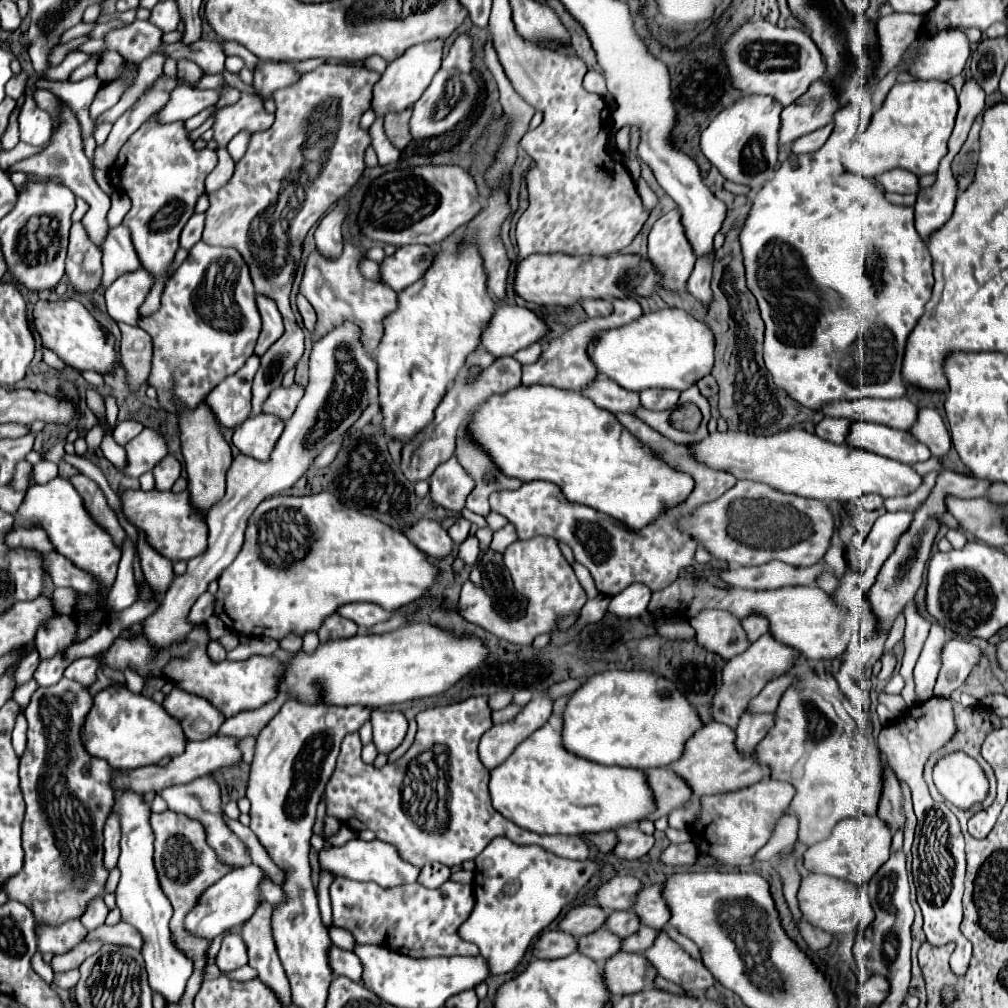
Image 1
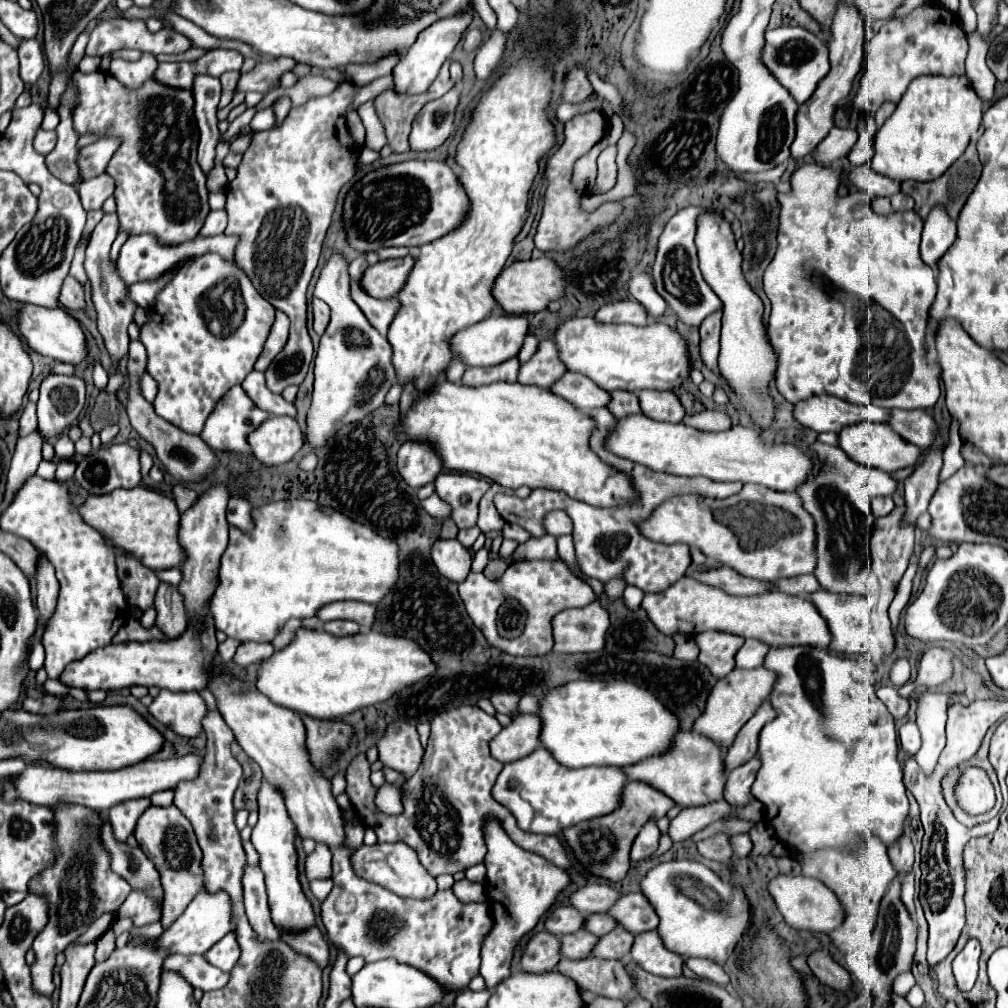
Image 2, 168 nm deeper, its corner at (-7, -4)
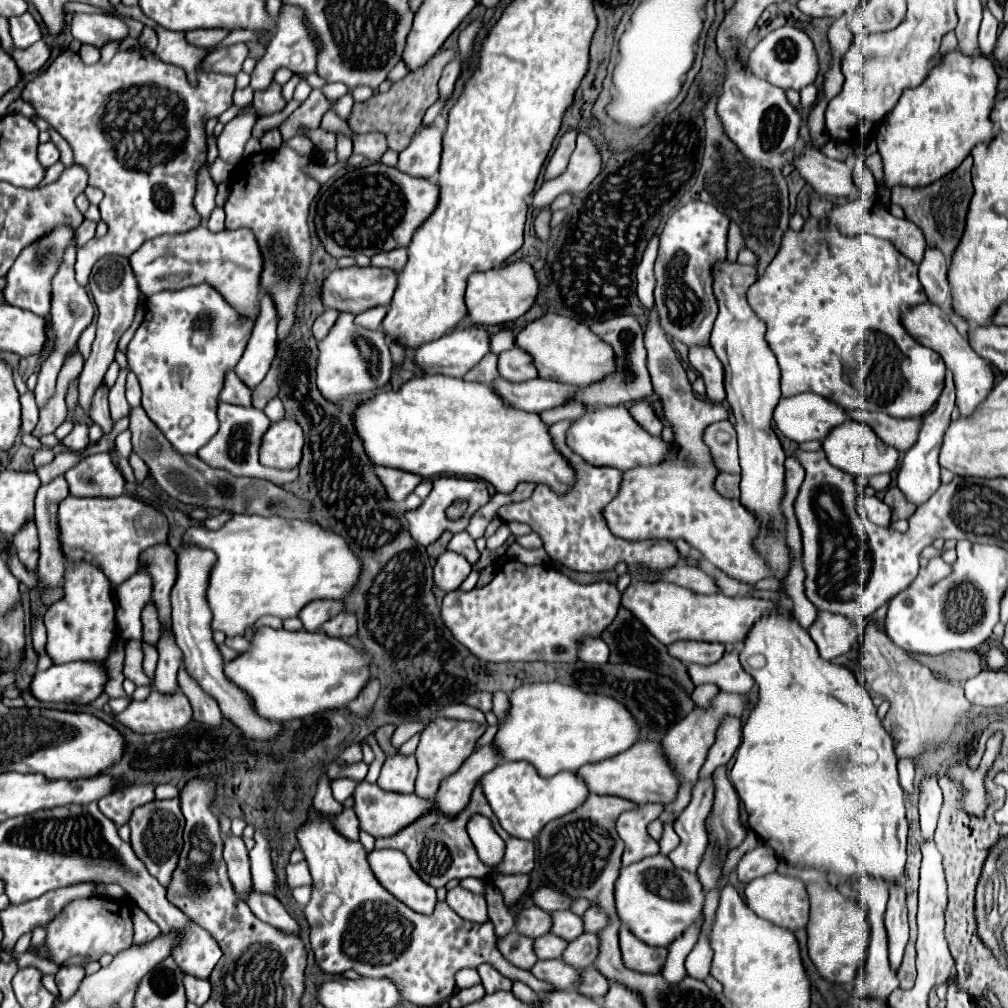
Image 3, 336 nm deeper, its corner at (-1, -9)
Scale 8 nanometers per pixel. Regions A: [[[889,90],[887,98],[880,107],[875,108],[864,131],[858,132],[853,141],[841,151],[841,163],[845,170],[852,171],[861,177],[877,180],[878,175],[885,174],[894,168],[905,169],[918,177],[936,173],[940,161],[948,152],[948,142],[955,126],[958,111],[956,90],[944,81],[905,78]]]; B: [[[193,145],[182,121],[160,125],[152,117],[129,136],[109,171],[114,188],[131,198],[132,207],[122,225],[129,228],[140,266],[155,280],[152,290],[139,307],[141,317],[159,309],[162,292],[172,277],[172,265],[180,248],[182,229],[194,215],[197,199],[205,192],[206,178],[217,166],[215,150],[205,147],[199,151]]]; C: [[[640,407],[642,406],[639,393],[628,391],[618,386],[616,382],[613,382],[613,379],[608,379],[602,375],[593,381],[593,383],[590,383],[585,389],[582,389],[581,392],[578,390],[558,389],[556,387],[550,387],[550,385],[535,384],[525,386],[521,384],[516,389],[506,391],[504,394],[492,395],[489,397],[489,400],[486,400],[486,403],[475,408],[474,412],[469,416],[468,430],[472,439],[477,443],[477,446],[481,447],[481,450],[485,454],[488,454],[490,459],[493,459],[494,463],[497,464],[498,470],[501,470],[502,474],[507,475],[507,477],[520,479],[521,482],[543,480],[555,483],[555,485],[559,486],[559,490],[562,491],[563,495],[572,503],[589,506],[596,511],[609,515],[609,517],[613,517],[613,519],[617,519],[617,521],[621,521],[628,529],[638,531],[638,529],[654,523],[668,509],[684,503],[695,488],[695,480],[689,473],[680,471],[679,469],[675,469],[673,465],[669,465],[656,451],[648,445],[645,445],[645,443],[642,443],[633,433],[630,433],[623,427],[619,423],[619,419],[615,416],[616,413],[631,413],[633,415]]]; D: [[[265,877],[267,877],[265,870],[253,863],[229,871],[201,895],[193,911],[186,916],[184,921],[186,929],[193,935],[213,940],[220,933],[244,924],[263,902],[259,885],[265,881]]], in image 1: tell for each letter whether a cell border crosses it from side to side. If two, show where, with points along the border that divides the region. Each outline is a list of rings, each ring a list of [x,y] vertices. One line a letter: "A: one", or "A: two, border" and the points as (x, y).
A: one
B: one
C: two, border (579, 392), (584, 394), (596, 406), (614, 414)
D: one

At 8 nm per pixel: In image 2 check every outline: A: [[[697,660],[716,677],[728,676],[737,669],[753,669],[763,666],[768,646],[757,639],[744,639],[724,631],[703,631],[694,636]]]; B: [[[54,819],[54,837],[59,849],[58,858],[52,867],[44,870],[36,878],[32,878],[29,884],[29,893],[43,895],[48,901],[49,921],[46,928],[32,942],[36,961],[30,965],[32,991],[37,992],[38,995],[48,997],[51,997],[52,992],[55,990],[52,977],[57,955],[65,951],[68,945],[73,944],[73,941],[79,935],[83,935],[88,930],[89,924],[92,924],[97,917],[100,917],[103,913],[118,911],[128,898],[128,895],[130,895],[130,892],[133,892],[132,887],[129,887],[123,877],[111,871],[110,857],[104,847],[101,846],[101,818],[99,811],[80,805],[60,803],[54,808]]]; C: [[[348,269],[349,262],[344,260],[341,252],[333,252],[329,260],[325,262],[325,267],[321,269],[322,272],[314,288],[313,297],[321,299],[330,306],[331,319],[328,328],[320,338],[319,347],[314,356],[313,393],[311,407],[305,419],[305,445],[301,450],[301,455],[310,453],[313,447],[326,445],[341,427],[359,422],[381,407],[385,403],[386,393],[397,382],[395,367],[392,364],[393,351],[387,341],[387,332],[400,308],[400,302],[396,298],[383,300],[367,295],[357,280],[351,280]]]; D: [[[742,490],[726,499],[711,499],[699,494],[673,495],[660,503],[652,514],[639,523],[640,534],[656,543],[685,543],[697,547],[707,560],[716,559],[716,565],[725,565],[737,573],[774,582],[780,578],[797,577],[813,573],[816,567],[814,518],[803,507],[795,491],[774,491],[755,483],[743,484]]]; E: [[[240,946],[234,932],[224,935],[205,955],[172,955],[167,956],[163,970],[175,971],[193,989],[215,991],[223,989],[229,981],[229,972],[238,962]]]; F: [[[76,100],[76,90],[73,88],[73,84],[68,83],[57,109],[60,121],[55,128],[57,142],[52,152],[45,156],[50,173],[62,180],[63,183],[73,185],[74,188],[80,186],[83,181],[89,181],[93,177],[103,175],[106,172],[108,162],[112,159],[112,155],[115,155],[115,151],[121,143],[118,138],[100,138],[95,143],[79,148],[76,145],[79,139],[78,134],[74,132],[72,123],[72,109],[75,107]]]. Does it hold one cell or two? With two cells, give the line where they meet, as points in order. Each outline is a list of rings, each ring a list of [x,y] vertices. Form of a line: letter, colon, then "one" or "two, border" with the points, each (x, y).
A: two, border (745, 639), (734, 655), (735, 667)
B: one
C: two, border (351, 280), (350, 297), (359, 306), (365, 318), (382, 335), (386, 336)
D: one
E: two, border (203, 955), (209, 962), (227, 973)
F: two, border (79, 148), (76, 163), (81, 181)

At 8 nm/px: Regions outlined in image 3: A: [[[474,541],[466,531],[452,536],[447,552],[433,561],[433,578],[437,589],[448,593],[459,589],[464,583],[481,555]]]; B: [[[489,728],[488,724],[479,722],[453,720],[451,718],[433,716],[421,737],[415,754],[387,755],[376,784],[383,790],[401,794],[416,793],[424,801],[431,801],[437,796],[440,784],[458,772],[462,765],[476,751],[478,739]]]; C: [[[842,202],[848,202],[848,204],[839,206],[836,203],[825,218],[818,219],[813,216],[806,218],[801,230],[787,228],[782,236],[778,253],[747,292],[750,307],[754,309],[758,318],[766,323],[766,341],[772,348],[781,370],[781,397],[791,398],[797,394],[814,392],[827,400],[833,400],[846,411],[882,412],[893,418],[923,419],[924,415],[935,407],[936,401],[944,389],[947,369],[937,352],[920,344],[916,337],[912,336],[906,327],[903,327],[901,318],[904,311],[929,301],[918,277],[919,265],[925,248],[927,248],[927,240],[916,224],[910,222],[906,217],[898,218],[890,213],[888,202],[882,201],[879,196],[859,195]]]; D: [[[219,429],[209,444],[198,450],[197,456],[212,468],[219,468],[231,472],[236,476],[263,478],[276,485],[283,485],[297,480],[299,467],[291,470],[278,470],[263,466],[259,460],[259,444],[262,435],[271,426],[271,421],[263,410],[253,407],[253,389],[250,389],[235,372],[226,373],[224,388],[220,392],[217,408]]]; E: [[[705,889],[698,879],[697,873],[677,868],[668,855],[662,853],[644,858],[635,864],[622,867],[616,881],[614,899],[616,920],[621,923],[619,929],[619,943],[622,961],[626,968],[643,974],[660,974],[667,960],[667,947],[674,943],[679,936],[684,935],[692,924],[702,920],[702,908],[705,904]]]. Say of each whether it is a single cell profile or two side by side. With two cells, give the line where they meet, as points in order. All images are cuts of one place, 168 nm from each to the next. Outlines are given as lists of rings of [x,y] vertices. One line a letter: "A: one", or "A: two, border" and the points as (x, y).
A: two, border (447, 551), (460, 553), (473, 566)
B: two, border (415, 754), (418, 769), (414, 780), (415, 792)
C: two, border (826, 219), (847, 235), (870, 233), (886, 238), (904, 255), (919, 264)
D: two, border (219, 401), (236, 404), (252, 407)
E: two, border (621, 925), (624, 924), (632, 934), (645, 943), (666, 947)

